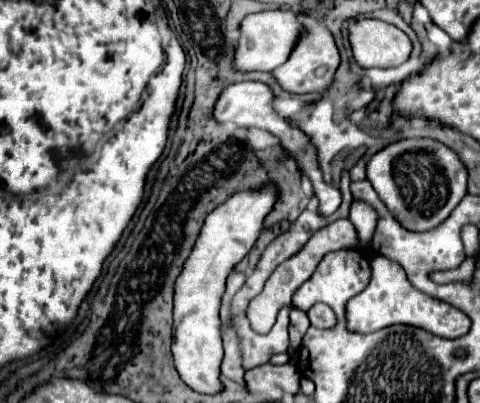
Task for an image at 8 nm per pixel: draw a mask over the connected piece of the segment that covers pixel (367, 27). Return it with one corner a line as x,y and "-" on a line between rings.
360,19
348,27
350,47
360,67
400,67
412,51
404,31
380,19

